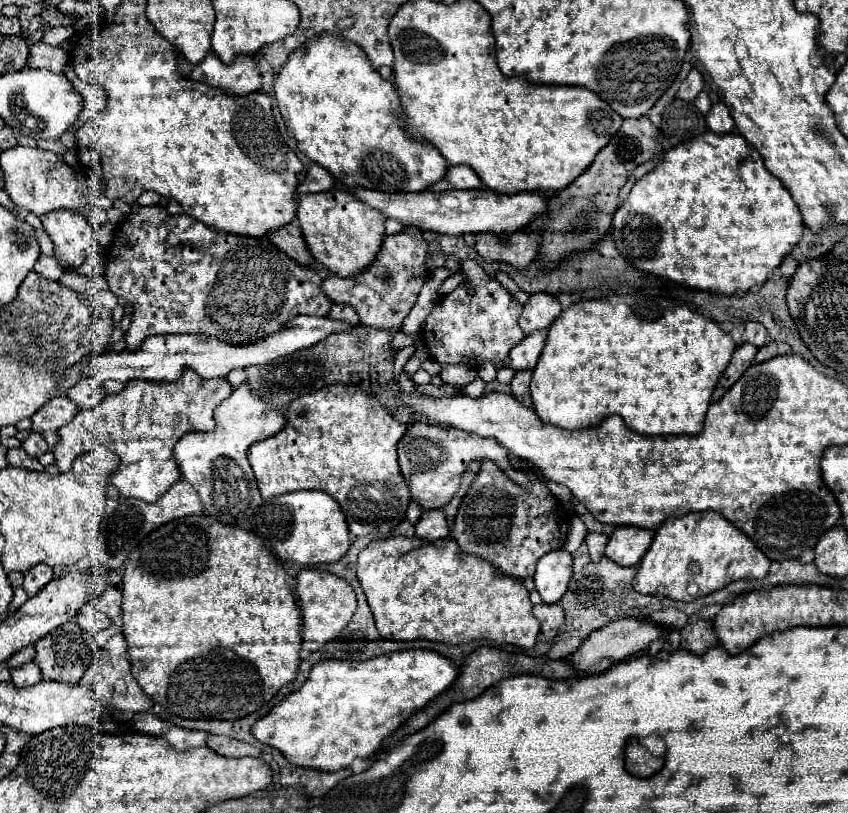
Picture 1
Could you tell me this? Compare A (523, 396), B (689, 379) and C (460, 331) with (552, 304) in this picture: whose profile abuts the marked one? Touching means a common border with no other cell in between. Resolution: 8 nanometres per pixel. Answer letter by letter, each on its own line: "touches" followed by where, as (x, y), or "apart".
A: apart
B: touches (554, 319)
C: touches (518, 322)

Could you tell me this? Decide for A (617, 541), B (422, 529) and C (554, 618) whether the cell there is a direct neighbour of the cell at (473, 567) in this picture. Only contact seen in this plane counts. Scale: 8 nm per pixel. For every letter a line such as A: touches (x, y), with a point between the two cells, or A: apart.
A: apart
B: touches (431, 541)
C: touches (536, 619)

